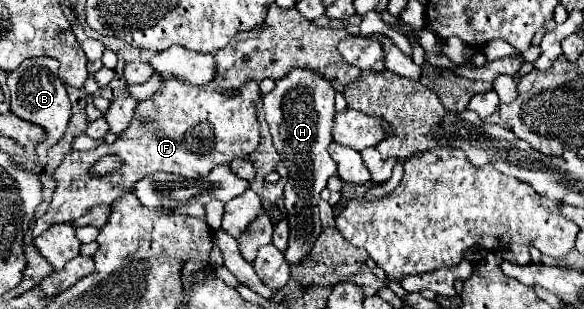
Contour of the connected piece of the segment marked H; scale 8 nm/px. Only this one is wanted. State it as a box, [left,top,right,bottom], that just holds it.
[262,70,338,264]

